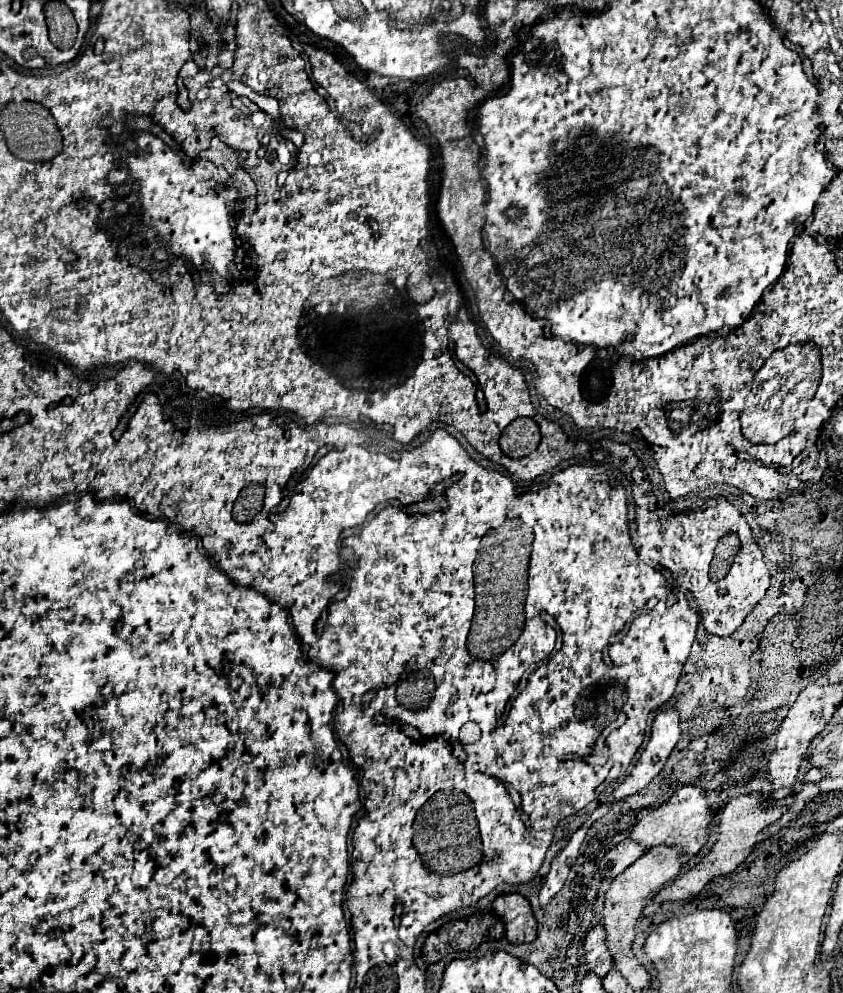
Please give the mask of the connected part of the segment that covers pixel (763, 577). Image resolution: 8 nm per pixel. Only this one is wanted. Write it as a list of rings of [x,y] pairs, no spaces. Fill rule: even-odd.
[[[635,497],[635,507],[637,519],[641,519],[641,539],[635,543],[639,557],[643,561],[657,561],[677,577],[681,593],[687,595],[689,605],[699,613],[707,633],[719,637],[731,635],[769,589],[769,569],[763,563],[763,553],[753,541],[743,515],[727,499],[717,499],[713,507],[673,513],[665,503],[661,505],[657,497]],[[727,533],[739,535],[741,547],[727,577],[715,583],[709,579],[707,571],[719,539]]]

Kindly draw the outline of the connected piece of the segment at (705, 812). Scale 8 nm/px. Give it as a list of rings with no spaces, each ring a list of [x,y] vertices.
[[[683,785],[669,797],[667,803],[651,811],[633,827],[631,839],[647,849],[657,845],[673,845],[673,847],[679,845],[681,849],[685,849],[687,855],[697,855],[707,845],[711,819],[713,819],[713,807],[709,805],[703,789],[695,785]]]

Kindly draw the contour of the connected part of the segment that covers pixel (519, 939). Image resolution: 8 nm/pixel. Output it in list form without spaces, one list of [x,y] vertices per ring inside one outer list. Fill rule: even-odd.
[[[499,895],[493,903],[493,913],[505,925],[509,943],[531,943],[537,937],[537,919],[523,895]]]

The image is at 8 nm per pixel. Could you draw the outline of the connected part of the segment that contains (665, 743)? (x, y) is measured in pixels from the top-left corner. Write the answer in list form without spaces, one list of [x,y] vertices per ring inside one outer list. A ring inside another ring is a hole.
[[[661,711],[655,715],[651,739],[637,759],[631,775],[615,789],[615,799],[621,801],[633,793],[639,793],[649,781],[663,769],[669,753],[673,751],[675,743],[679,741],[679,713],[677,711]]]

